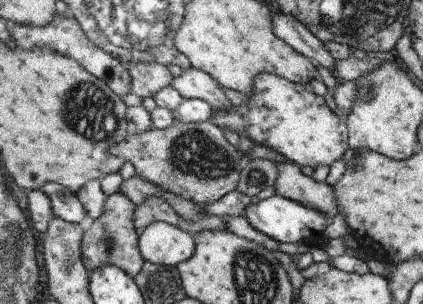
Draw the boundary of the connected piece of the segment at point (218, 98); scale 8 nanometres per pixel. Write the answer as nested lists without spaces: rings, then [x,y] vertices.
[[[190,67],[175,77],[173,86],[182,93],[185,98],[202,98],[209,101],[215,109],[230,109],[232,101],[222,84],[207,71]]]

